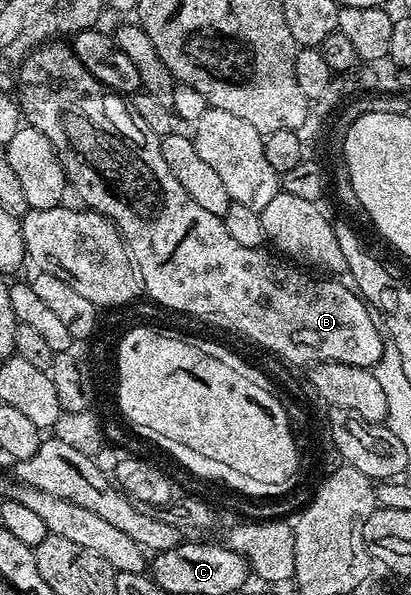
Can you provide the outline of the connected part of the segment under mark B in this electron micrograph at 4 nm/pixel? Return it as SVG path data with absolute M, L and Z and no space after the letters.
M53 39L33 49L24 58L19 66L19 69L21 68L20 77L18 73L20 111L23 120L27 124L34 126L38 131L42 131L46 135L46 139L50 139L50 143L62 163L64 174L68 176L71 192L76 192L84 200L81 202L87 208L110 218L115 223L116 230L124 236L124 242L128 244L128 254L132 256L132 264L136 266L136 272L140 275L140 284L143 292L145 294L149 293L164 309L173 309L176 313L189 313L190 316L197 317L198 320L205 321L208 325L217 325L220 329L229 329L232 333L241 333L246 340L253 341L256 345L261 345L261 350L267 351L269 354L275 354L276 357L292 367L296 367L296 365L308 367L321 361L337 361L338 363L346 363L363 369L372 369L373 366L376 366L379 363L380 356L383 354L386 337L378 324L377 318L374 316L373 310L369 308L364 298L359 293L348 291L342 287L342 283L337 279L325 279L323 276L313 275L275 252L272 252L273 254L267 253L267 248L242 247L242 243L237 243L230 236L230 231L226 231L223 217L210 215L210 211L205 211L199 203L194 203L190 199L190 195L186 195L182 183L178 183L178 179L174 179L174 174L170 172L170 167L166 167L166 159L162 159L160 138L154 133L146 132L136 114L132 112L129 102L121 94L105 89L103 83L98 79L94 79L94 75L90 75L88 68L78 60L75 48L71 44L63 45L64 43L63 40Z

